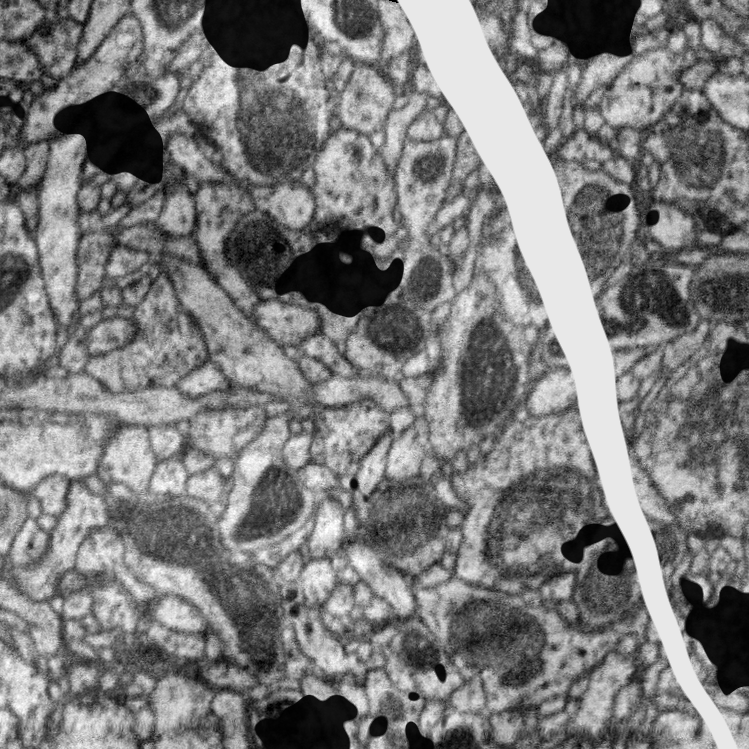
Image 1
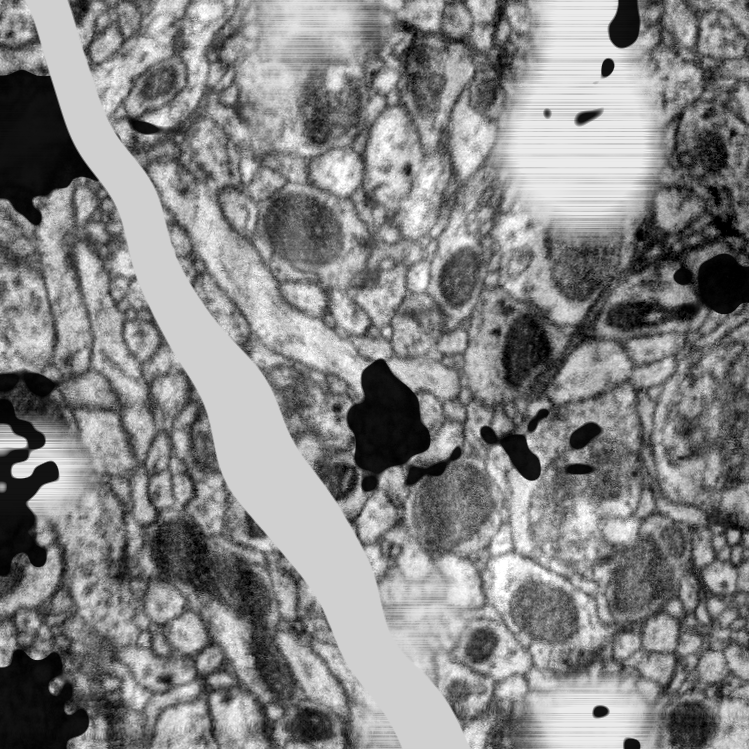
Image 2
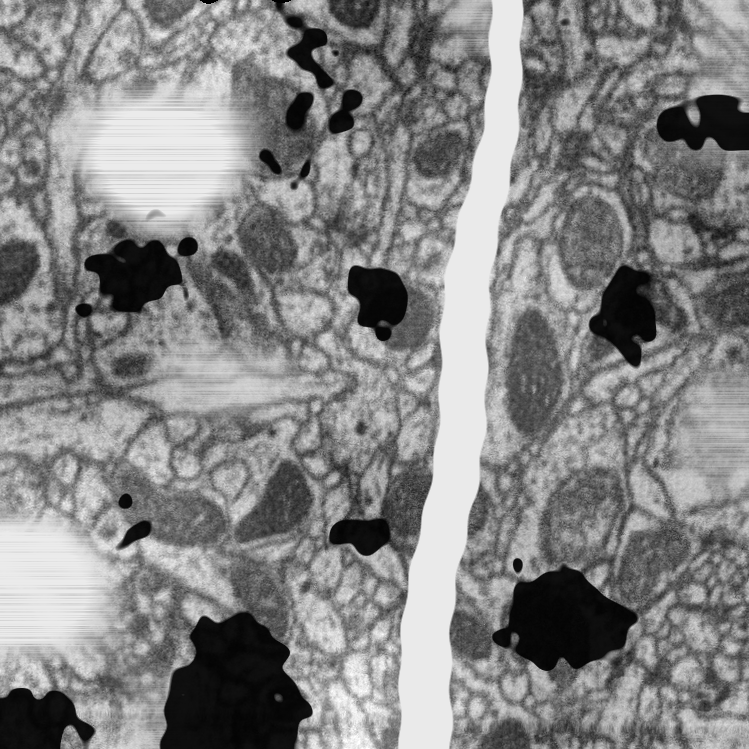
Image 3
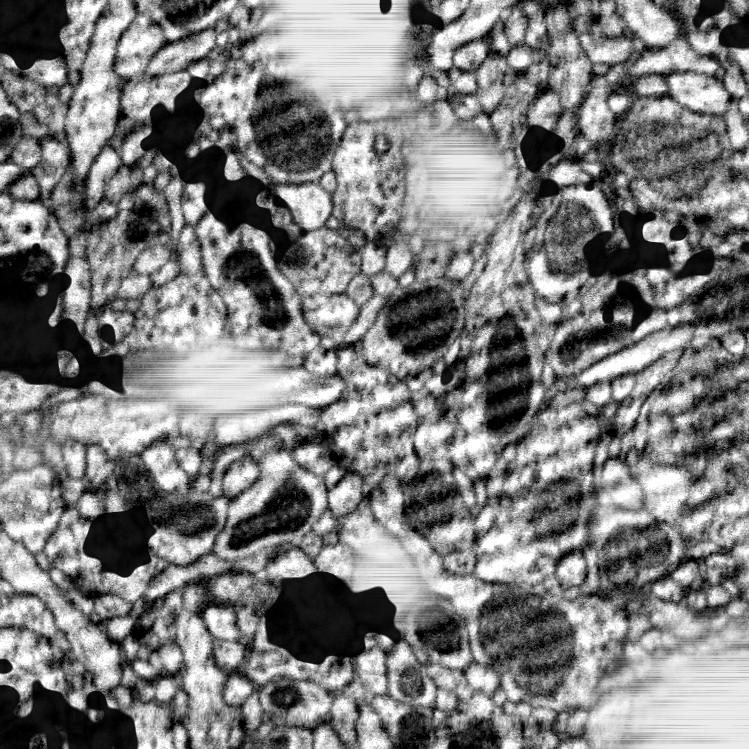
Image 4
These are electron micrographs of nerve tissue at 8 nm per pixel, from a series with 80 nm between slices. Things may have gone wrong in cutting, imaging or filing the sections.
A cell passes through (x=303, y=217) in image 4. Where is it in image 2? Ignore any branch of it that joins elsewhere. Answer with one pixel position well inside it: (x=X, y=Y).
(x=339, y=171)

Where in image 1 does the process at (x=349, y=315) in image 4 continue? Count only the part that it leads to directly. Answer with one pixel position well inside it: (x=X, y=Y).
(x=288, y=324)

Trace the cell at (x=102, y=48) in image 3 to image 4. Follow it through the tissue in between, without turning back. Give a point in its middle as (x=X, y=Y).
(x=144, y=38)

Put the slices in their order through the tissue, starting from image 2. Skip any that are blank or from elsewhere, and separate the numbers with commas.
2, 1, 3, 4

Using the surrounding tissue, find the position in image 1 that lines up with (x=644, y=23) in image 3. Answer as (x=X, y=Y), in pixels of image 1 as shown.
(x=654, y=15)

